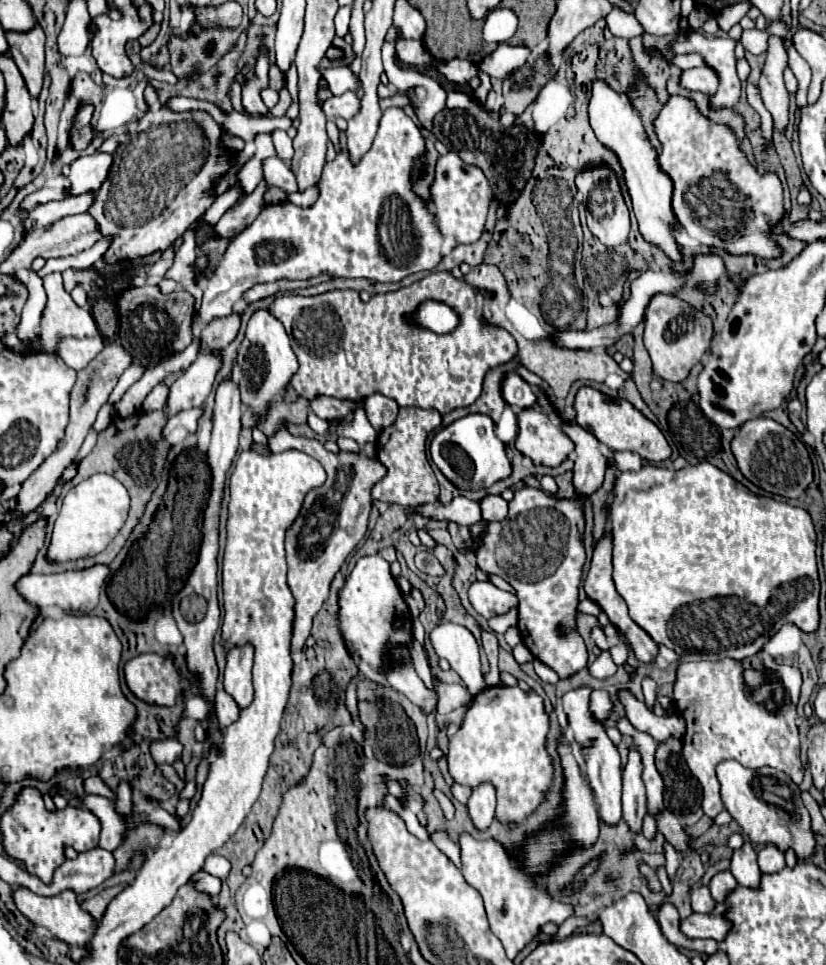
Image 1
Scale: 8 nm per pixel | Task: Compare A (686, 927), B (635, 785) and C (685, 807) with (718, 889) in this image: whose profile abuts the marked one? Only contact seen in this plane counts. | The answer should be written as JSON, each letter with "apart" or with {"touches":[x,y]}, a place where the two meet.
{"A":{"touches":[717,914]},"B":"apart","C":"apart"}

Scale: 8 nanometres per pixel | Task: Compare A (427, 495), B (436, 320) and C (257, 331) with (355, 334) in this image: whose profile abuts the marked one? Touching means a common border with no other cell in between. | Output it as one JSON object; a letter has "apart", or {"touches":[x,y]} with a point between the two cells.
{"A":{"touches":[423,408]},"B":{"touches":[431,330]},"C":{"touches":[290,342]}}

